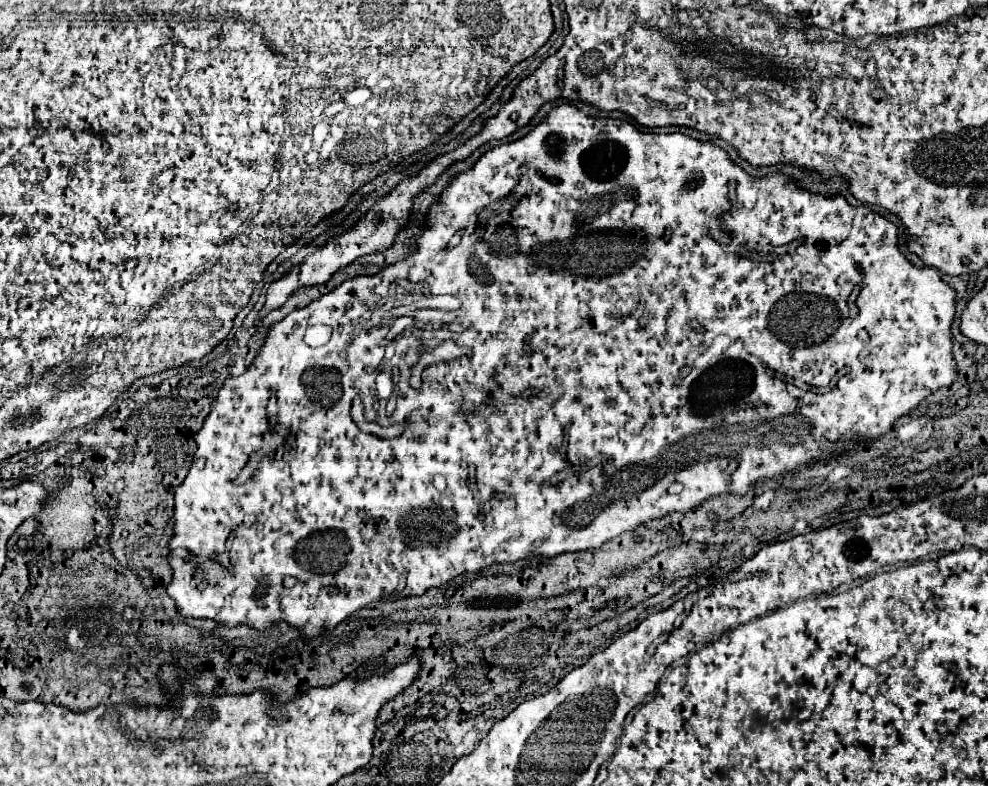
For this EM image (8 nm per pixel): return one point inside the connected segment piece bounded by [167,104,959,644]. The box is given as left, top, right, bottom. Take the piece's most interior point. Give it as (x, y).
(744, 371)

